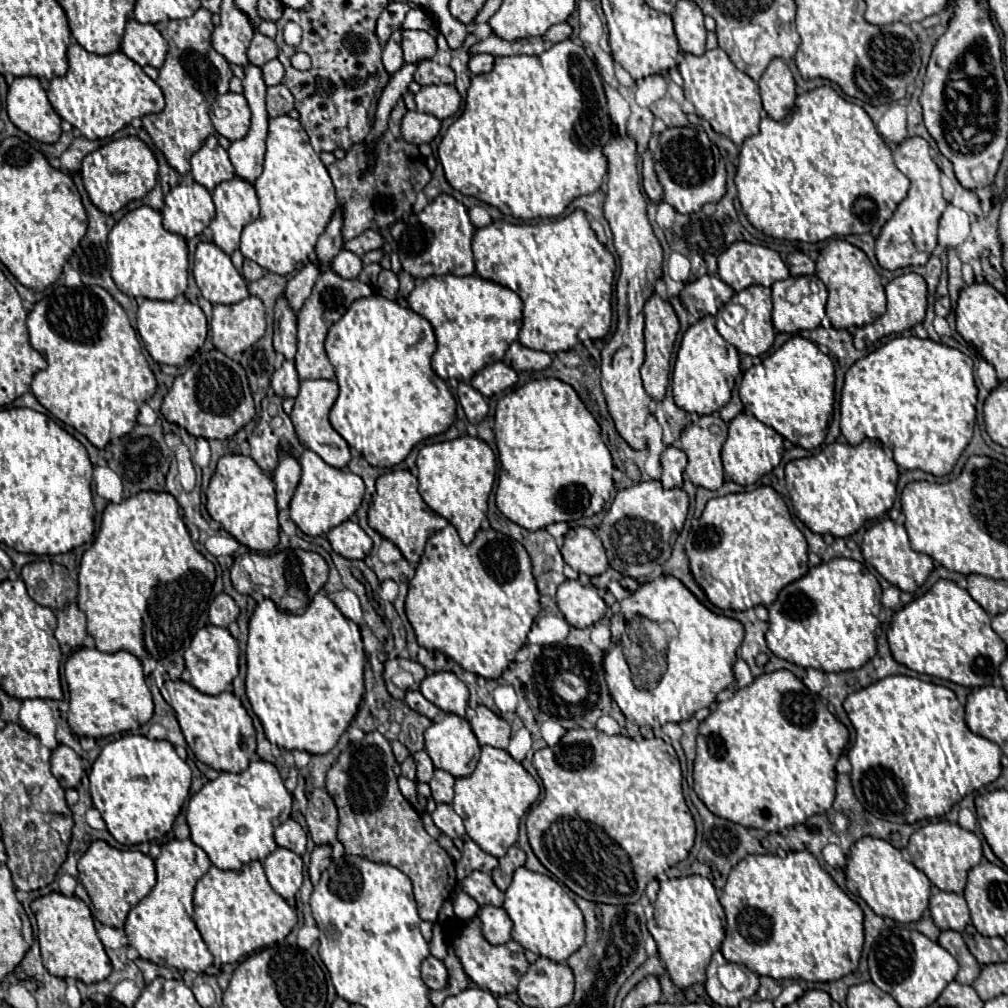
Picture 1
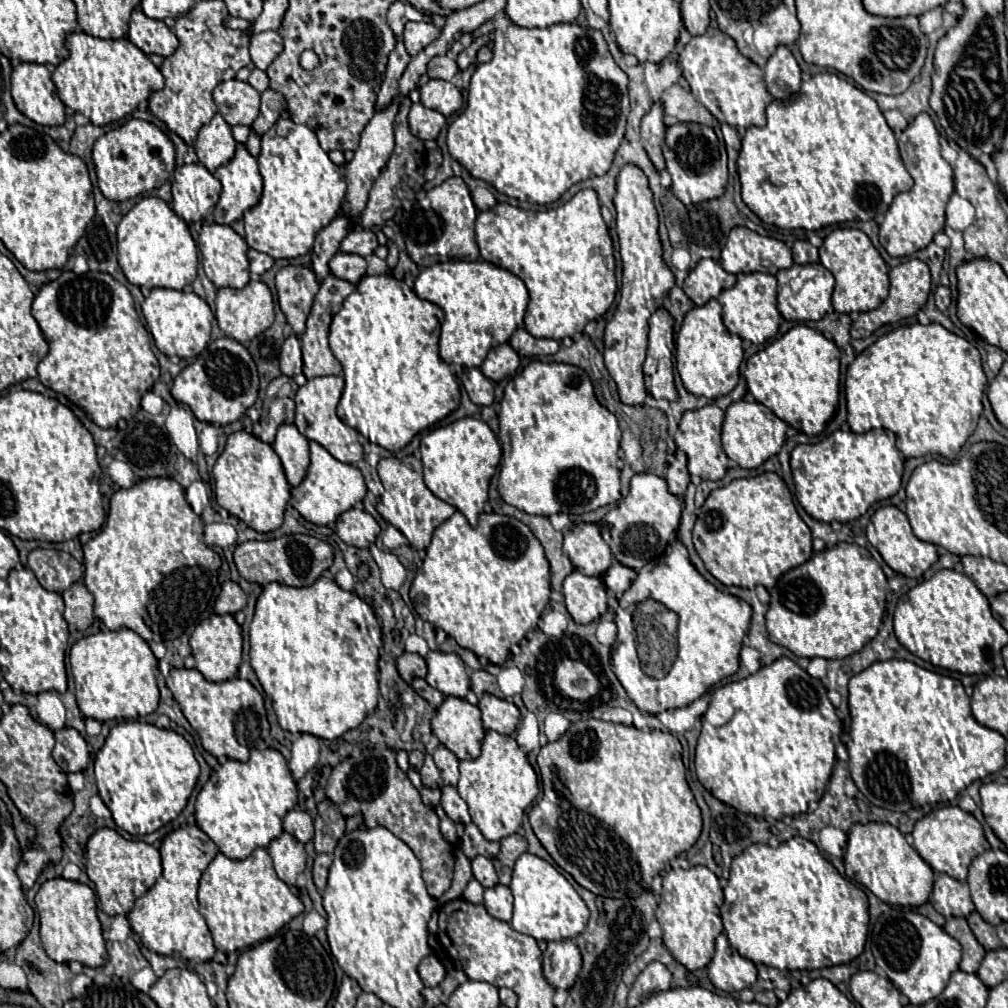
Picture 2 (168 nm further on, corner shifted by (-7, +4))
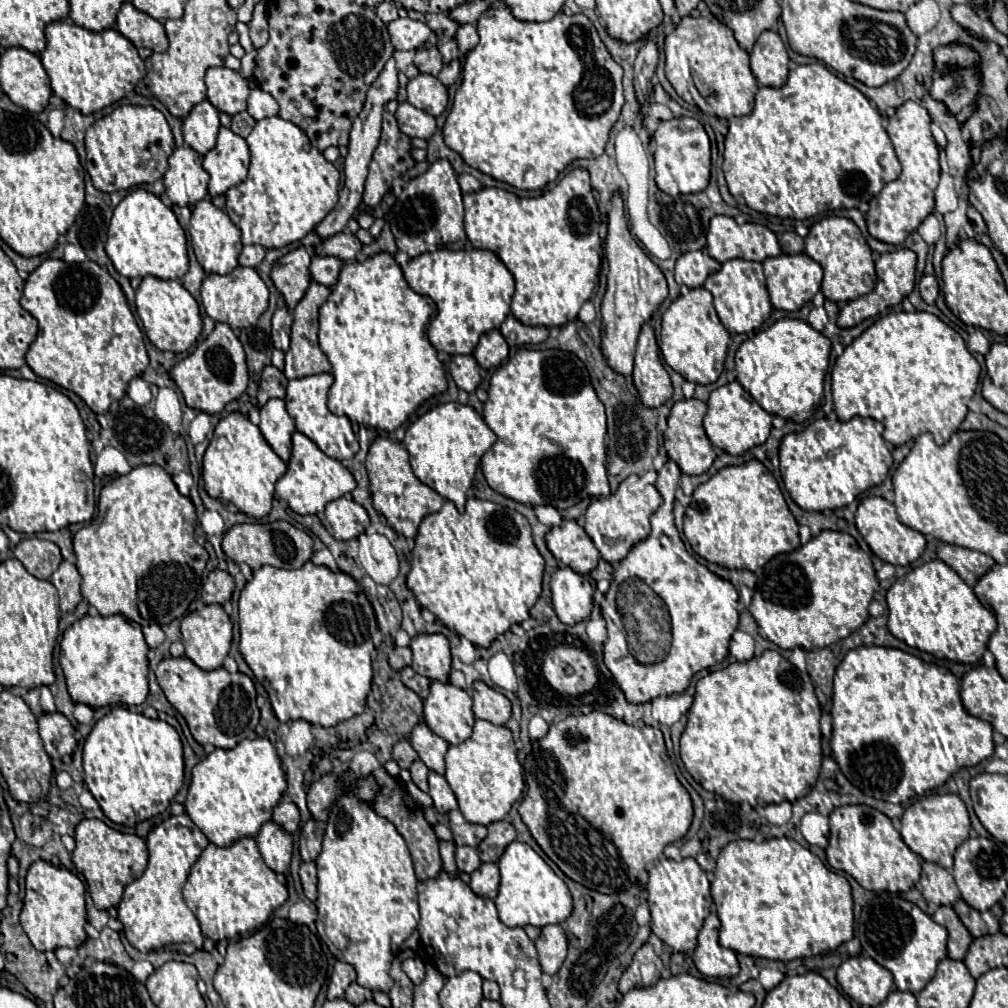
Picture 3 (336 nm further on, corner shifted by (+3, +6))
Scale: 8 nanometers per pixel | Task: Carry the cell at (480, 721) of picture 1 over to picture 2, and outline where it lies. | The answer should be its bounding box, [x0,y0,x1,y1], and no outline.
[478,694,520,736]

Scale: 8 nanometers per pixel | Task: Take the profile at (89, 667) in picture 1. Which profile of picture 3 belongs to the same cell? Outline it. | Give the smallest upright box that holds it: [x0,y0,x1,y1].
[60,614,149,708]

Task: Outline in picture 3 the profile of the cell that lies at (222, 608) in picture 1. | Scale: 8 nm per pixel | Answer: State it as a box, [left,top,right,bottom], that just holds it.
[202,570,234,604]

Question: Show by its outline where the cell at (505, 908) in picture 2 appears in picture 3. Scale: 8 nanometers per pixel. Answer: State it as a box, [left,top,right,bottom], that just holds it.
[470,862,500,898]

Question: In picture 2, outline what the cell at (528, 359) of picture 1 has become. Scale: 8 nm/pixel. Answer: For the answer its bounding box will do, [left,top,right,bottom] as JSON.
[510,328,558,358]

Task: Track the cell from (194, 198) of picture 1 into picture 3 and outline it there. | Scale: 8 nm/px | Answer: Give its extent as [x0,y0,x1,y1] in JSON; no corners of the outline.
[162,146,210,206]

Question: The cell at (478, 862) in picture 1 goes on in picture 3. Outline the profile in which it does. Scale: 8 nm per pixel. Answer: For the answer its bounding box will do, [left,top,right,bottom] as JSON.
[448,810,486,846]

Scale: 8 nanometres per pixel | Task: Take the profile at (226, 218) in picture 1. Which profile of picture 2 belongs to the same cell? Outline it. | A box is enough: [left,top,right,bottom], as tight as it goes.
[214,144,262,226]

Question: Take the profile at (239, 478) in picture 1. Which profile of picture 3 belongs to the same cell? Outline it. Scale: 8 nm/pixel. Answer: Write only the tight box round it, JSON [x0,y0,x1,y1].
[202,412,286,518]

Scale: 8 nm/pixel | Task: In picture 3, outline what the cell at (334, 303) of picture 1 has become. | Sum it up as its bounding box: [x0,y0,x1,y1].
[286,282,330,380]

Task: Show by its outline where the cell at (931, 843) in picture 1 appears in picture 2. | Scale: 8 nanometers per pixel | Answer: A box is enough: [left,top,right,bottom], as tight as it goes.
[912,806,986,882]

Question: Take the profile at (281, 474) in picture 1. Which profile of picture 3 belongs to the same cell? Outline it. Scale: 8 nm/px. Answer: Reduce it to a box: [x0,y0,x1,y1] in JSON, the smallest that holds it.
[260,398,294,462]

